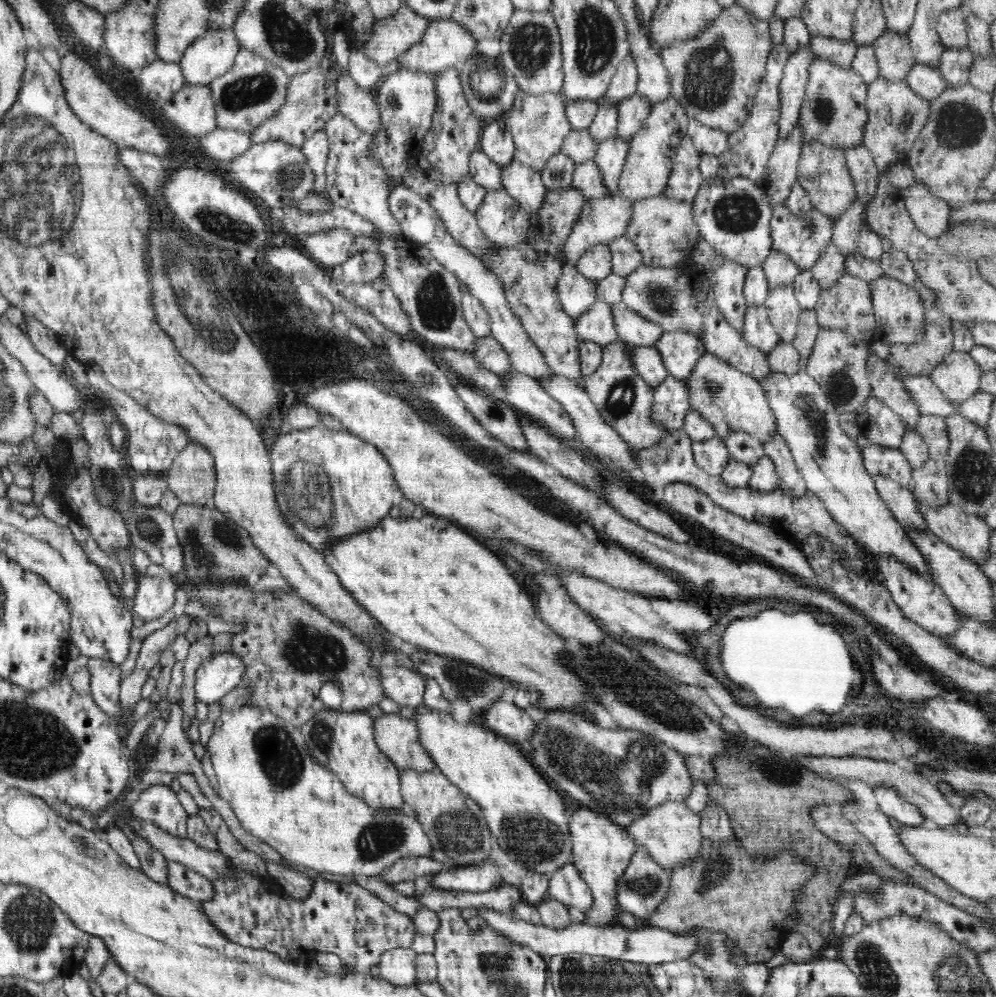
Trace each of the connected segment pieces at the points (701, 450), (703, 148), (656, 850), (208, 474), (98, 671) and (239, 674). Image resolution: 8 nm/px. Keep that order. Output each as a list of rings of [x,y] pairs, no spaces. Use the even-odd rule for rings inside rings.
[[[718,436],[708,440],[693,441],[692,448],[696,466],[715,477],[720,478],[724,467],[732,460],[725,441]]]
[[[689,117],[687,135],[692,139],[694,148],[701,154],[714,154],[718,157],[727,150],[728,133],[704,126],[695,118]]]
[[[670,800],[658,804],[656,809],[648,810],[643,818],[631,823],[628,833],[634,838],[634,842],[641,850],[646,850],[654,859],[654,862],[662,865],[662,868],[671,870],[680,864],[692,864],[694,858],[702,854],[702,831],[700,831],[700,818],[686,803]]]
[[[190,442],[181,450],[166,474],[169,489],[179,498],[180,503],[209,506],[216,488],[216,466],[213,456],[201,444]]]
[[[91,658],[87,666],[90,670],[89,694],[94,703],[116,723],[116,726],[125,726],[130,732],[134,724],[142,720],[150,710],[150,701],[143,699],[132,708],[130,715],[126,715],[120,708],[120,684],[122,684],[120,665],[114,665],[100,658]]]
[[[232,651],[212,654],[196,670],[196,701],[206,705],[221,701],[243,681],[244,670],[246,665]]]

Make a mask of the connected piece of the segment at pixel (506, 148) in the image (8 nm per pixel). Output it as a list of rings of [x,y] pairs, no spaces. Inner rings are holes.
[[[501,117],[494,118],[481,132],[479,149],[501,167],[514,159],[513,136]]]

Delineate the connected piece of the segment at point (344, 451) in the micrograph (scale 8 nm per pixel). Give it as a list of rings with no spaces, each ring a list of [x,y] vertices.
[[[326,426],[308,429],[291,429],[289,433],[277,435],[269,451],[272,463],[273,489],[277,505],[285,520],[312,548],[322,552],[324,546],[372,528],[389,516],[396,492],[400,490],[393,477],[392,467],[384,455],[371,444],[364,442],[345,427],[333,431]]]

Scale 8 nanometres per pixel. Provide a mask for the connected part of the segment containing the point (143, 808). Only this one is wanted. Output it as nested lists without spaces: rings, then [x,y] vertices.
[[[159,784],[150,786],[138,796],[138,800],[126,810],[126,814],[155,822],[172,836],[180,838],[187,836],[189,814],[180,805],[177,794],[170,786]]]

